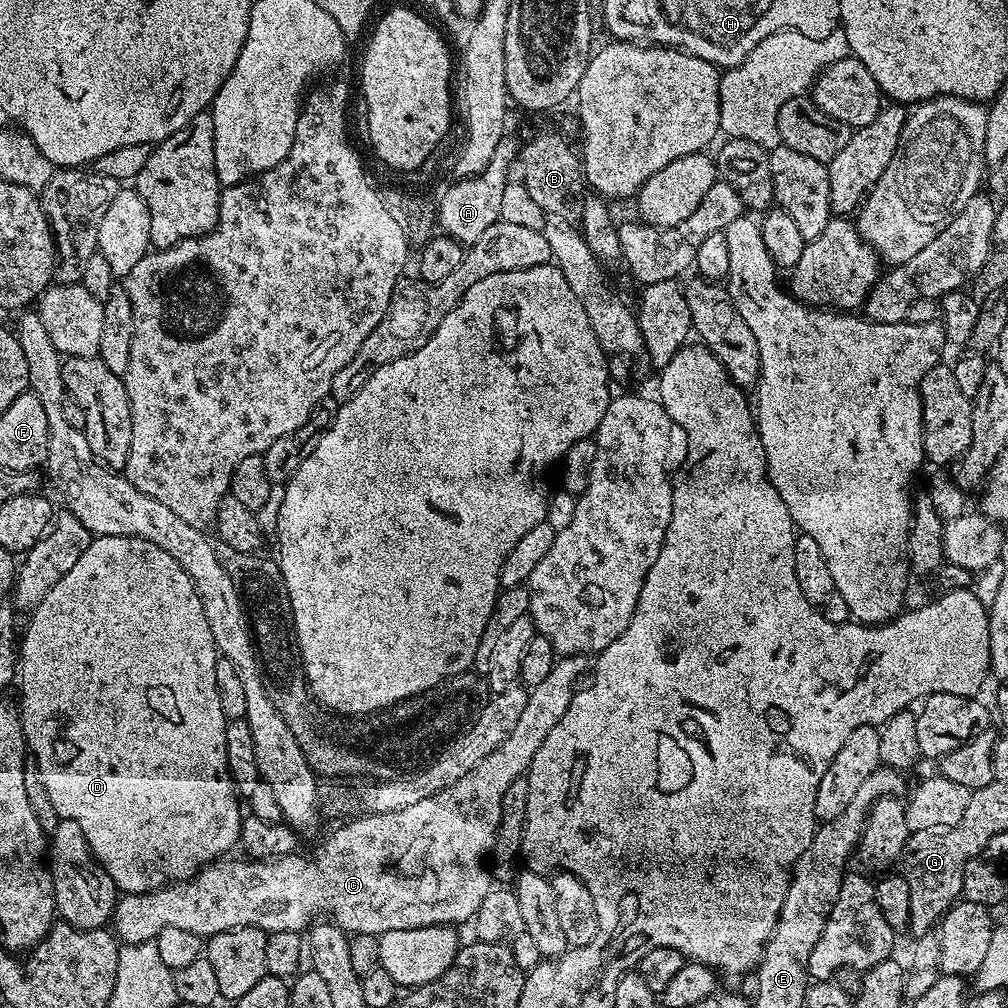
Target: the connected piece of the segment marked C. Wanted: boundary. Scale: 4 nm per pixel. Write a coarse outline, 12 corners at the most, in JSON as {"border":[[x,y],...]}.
{"border":[[560,656],[466,778],[356,816],[312,856],[228,858],[121,895],[166,926],[349,934],[471,921],[502,794],[578,691]]}

